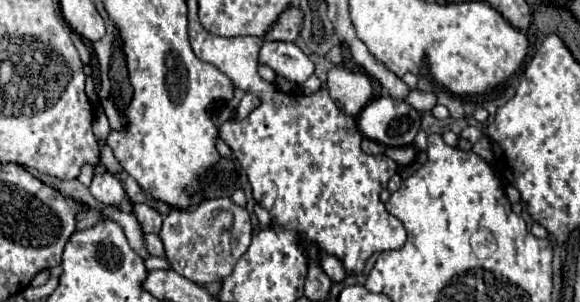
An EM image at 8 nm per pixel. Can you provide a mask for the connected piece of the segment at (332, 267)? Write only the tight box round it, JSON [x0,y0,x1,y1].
[320,253,346,283]

